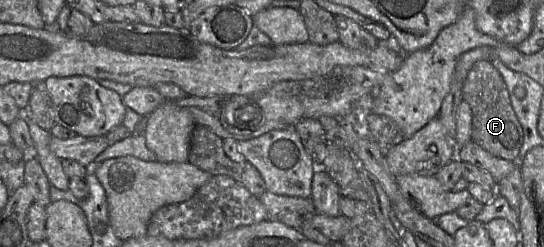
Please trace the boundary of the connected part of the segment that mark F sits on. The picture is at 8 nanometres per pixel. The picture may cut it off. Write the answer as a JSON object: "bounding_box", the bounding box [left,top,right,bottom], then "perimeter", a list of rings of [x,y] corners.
{"bounding_box":[462,61,523,164],"perimeter":[[[479,61],[472,66],[463,84],[462,98],[472,111],[472,140],[493,156],[519,164],[523,128],[511,106],[501,74],[489,61]]]}

